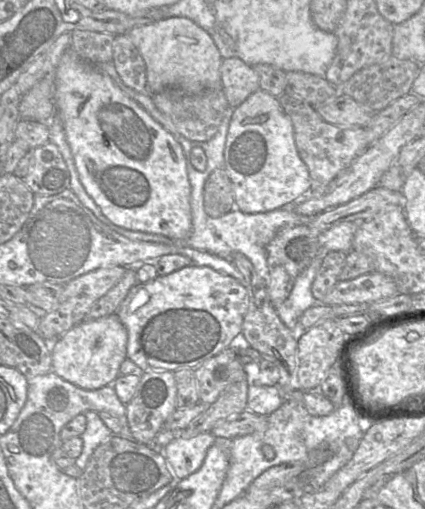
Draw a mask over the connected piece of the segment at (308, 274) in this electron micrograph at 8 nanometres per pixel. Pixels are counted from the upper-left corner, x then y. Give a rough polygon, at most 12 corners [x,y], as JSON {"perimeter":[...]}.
{"perimeter":[[320,248],[275,306],[293,332],[303,312],[317,303],[311,286],[325,254]]}

